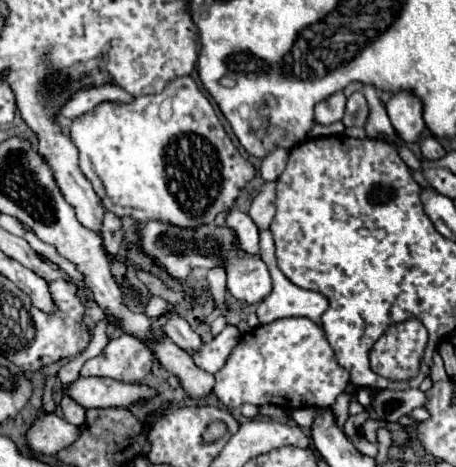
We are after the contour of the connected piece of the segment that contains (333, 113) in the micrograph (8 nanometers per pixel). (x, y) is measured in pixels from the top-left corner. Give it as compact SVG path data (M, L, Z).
M342 92L332 94L330 98L326 98L324 102L320 102L316 106L316 122L328 126L328 124L334 124L334 122L342 120L344 104L346 104L346 98L344 98Z

